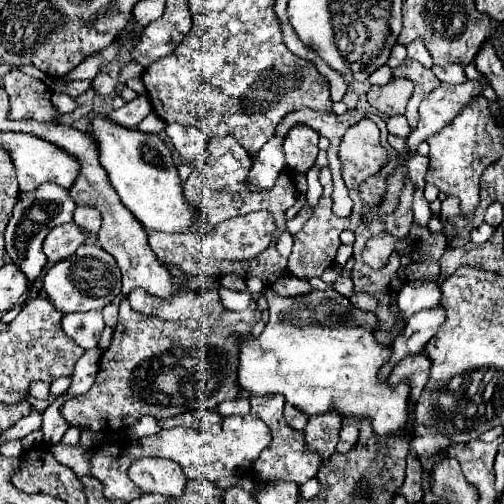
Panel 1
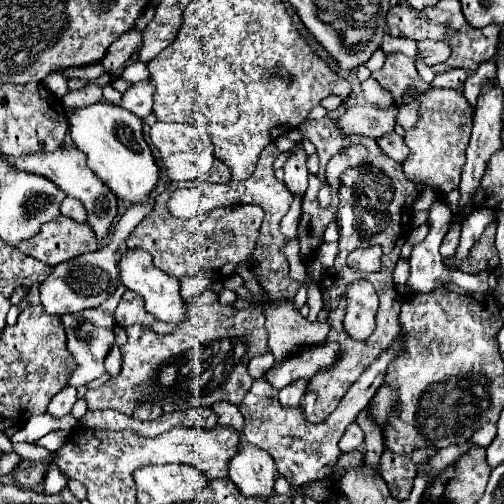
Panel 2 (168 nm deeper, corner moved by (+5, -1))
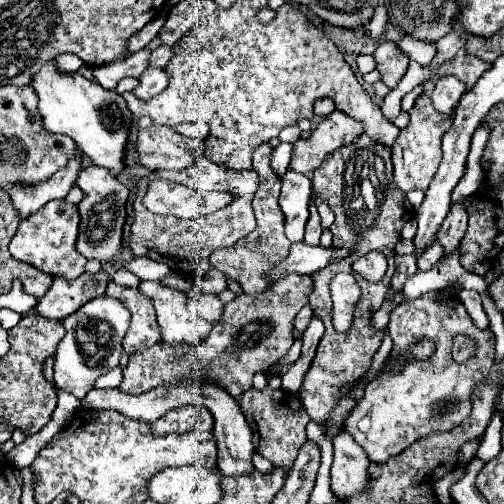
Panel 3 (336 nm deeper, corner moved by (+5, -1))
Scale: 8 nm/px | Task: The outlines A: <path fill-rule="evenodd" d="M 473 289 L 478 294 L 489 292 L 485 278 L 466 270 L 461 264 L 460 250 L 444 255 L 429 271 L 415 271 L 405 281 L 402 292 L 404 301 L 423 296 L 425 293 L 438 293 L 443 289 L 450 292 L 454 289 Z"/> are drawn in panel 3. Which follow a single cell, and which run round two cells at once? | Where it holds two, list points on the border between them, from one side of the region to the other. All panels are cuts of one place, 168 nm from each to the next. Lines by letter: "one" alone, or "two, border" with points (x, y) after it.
A: one

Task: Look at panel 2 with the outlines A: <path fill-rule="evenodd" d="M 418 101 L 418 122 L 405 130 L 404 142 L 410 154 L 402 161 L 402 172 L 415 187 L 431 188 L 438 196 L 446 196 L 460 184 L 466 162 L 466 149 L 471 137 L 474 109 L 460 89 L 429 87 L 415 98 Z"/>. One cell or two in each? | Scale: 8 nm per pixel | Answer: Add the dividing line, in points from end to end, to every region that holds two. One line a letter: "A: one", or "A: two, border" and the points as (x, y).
A: one

